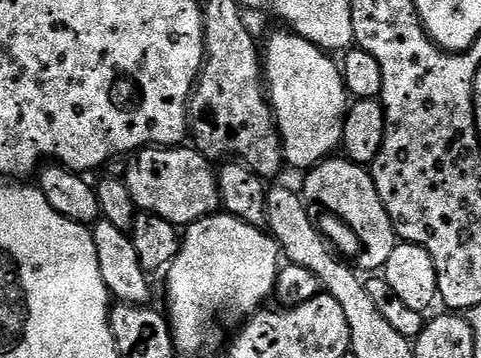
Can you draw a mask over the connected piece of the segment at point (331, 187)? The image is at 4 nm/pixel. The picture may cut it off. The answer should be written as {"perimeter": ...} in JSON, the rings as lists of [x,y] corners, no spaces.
{"perimeter":[[[348,158],[337,159],[323,160],[308,169],[306,176],[309,177],[306,178],[305,185],[300,185],[299,191],[306,204],[338,216],[357,235],[357,240],[361,243],[361,253],[357,256],[358,265],[356,264],[358,269],[384,269],[387,258],[391,258],[391,250],[395,250],[399,243],[397,231],[394,230],[391,218],[379,198],[379,190],[375,186],[370,169],[354,164]]]}

